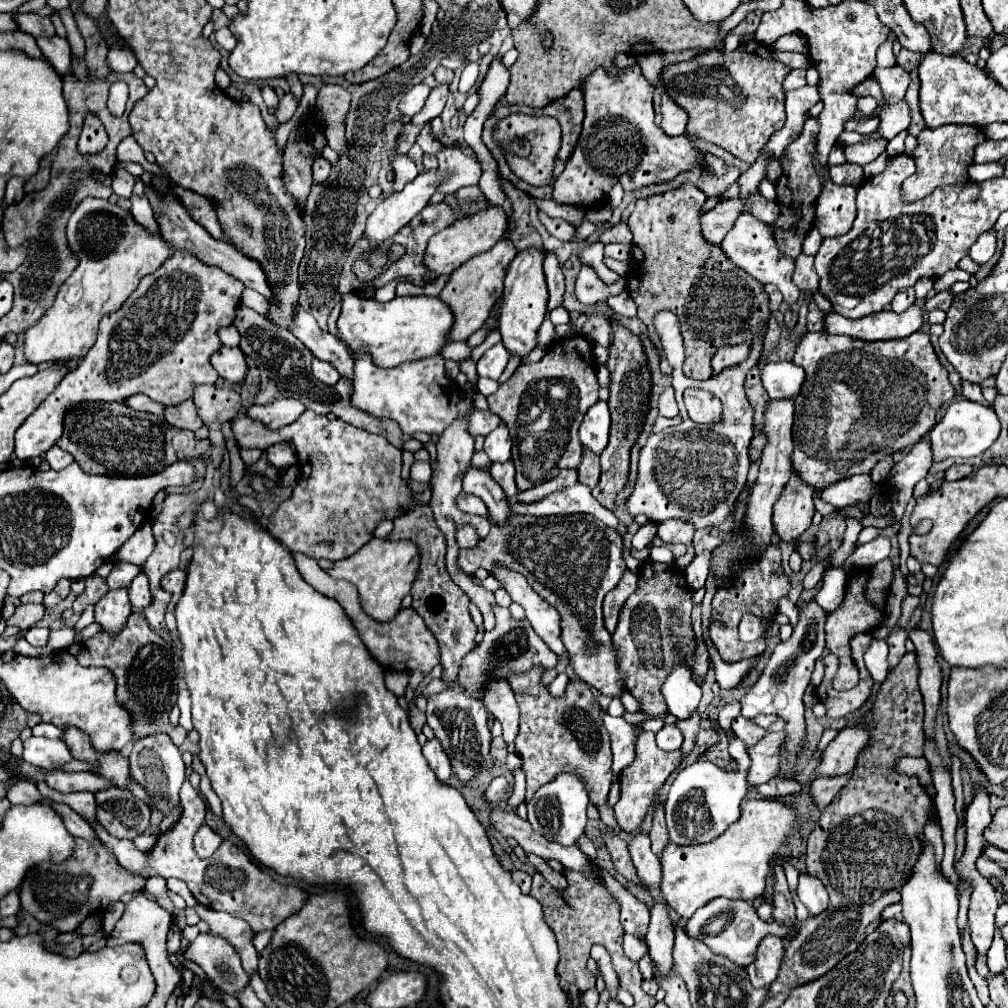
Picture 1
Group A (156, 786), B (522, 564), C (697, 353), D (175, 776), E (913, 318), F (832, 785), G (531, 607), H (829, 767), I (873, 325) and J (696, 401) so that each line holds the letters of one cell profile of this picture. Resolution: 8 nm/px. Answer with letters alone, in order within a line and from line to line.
A D
B
C
E I
F
G
H
J

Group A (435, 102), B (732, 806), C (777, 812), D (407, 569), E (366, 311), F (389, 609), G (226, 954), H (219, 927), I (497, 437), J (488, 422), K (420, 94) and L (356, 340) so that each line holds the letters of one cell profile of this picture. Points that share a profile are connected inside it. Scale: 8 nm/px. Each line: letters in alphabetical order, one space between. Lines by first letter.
A
B
C
D F
E L
G
H
I
J
K

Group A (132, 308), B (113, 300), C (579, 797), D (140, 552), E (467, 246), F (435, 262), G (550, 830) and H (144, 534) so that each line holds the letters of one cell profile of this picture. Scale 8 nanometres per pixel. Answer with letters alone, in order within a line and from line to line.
A
B
C G
D H
E F

